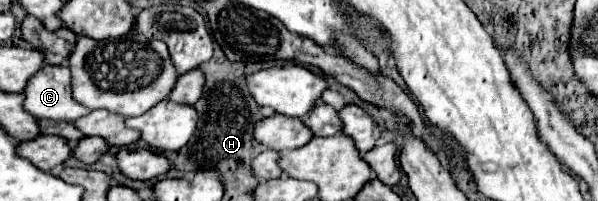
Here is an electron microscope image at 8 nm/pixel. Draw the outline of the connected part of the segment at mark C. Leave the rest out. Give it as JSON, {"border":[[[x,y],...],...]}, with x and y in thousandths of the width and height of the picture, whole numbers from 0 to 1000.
{"border":[[[74,323],[60,373],[47,393],[40,443],[40,542],[60,592],[87,602],[127,602],[130,582],[151,562],[120,502],[114,393],[117,353],[110,323]]]}

